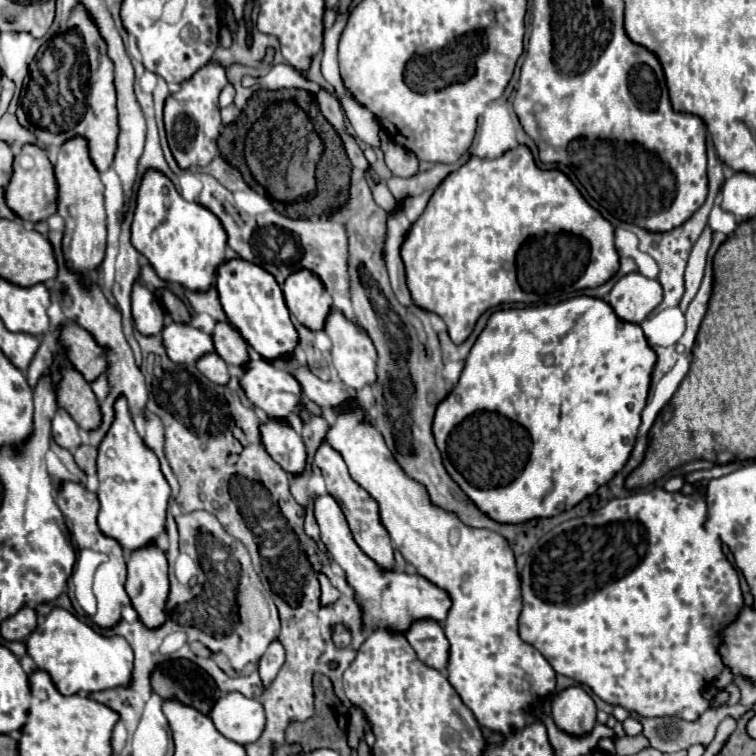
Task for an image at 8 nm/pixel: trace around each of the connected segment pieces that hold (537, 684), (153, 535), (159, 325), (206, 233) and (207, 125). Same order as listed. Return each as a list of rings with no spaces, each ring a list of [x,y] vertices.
[[[337,409],[337,417],[327,433],[329,445],[341,453],[349,467],[349,475],[367,489],[379,503],[379,513],[385,529],[389,531],[393,545],[401,551],[405,561],[415,567],[419,575],[441,587],[451,597],[451,609],[443,623],[443,631],[451,643],[447,679],[463,699],[463,703],[473,711],[479,725],[507,735],[513,729],[527,725],[527,715],[531,709],[543,705],[545,697],[555,691],[557,675],[549,661],[529,643],[519,637],[517,621],[521,615],[521,583],[517,575],[515,555],[503,535],[487,529],[467,527],[455,513],[435,507],[427,495],[427,489],[413,479],[407,479],[405,471],[399,467],[389,447],[385,445],[381,433],[365,423],[361,409]]]
[[[123,397],[115,403],[115,421],[99,445],[97,457],[99,473],[99,501],[101,511],[97,517],[99,529],[105,537],[115,539],[123,549],[137,551],[149,545],[155,545],[159,535],[165,531],[167,519],[167,501],[169,501],[169,483],[165,481],[155,453],[145,447],[141,437],[135,431],[133,419]]]
[[[135,283],[133,287],[133,319],[141,335],[159,335],[165,327],[165,311],[161,303],[157,303],[153,293],[141,283]]]
[[[153,169],[145,173],[137,193],[131,241],[163,281],[179,283],[189,291],[207,291],[215,283],[215,267],[227,261],[227,233],[219,219],[203,205],[185,201],[173,183]]]
[[[209,63],[203,69],[199,69],[189,81],[181,85],[181,91],[173,93],[165,101],[165,131],[169,149],[181,169],[189,167],[205,167],[213,161],[217,151],[217,137],[221,127],[221,115],[219,115],[219,93],[227,85],[227,77],[221,65]]]

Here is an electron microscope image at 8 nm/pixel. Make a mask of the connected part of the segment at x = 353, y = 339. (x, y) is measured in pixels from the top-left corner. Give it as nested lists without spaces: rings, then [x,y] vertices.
[[[337,309],[331,311],[327,323],[325,323],[325,333],[329,335],[331,343],[333,343],[333,349],[331,349],[331,359],[333,359],[333,367],[337,369],[337,375],[339,379],[355,389],[355,391],[361,391],[363,387],[367,385],[373,385],[375,383],[375,361],[377,361],[377,355],[375,355],[375,347],[371,343],[371,339],[367,337],[367,333],[353,325],[351,321],[345,319],[345,315],[341,315]]]

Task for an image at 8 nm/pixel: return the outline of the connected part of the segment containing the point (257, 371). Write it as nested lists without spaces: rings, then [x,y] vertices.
[[[255,359],[249,361],[245,367],[245,375],[241,379],[241,387],[245,389],[249,401],[263,409],[265,415],[269,419],[279,419],[279,421],[287,421],[287,417],[291,413],[301,413],[303,411],[303,401],[301,401],[301,387],[299,381],[283,367],[275,367],[273,363],[265,361],[265,359]]]

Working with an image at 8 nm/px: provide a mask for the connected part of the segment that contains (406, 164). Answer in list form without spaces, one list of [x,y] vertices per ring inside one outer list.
[[[397,143],[385,145],[385,163],[397,177],[411,177],[419,169],[419,161],[415,153],[407,151],[405,147],[399,147]]]

